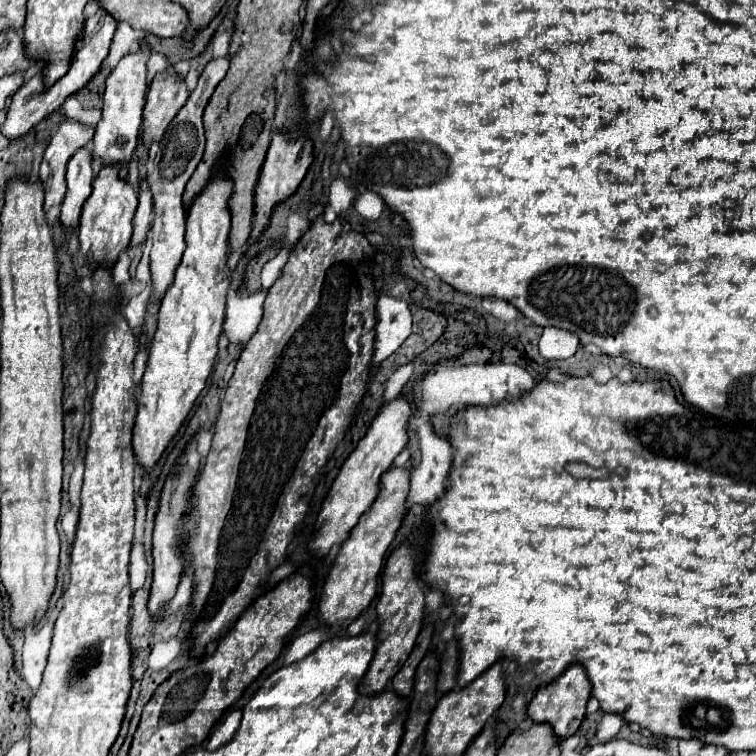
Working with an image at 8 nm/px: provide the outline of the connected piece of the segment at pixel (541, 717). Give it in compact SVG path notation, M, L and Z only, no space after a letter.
M571 665L563 675L559 675L559 679L541 687L535 693L533 701L527 707L527 715L533 723L549 723L555 737L563 741L565 737L571 737L579 729L579 725L585 717L585 705L587 705L589 697L591 697L591 683L585 675L583 667L581 665Z

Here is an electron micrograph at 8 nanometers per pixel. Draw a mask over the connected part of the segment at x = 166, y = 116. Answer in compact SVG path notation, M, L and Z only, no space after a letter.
M169 69L165 73L159 73L151 89L147 93L147 103L143 111L143 145L149 149L153 143L159 143L163 133L167 131L169 123L177 115L177 111L187 101L187 85L177 73L171 73Z

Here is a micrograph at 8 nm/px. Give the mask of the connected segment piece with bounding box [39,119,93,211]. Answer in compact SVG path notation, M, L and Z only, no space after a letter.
M65 119L57 133L51 137L49 147L45 149L39 179L45 191L45 211L49 211L53 205L59 205L65 197L67 185L65 185L65 169L75 151L89 145L93 139L93 129L85 127L73 119Z

